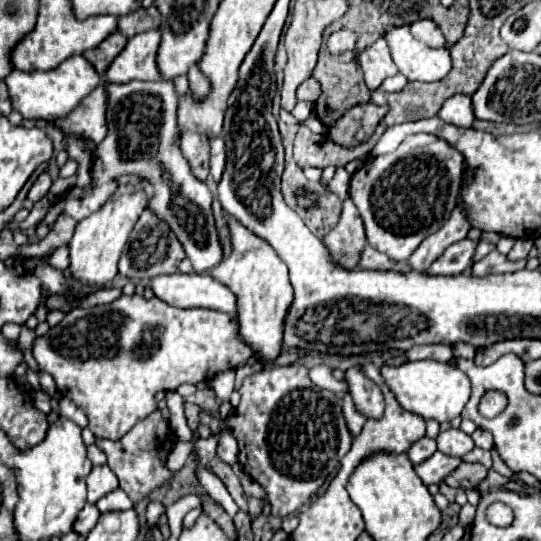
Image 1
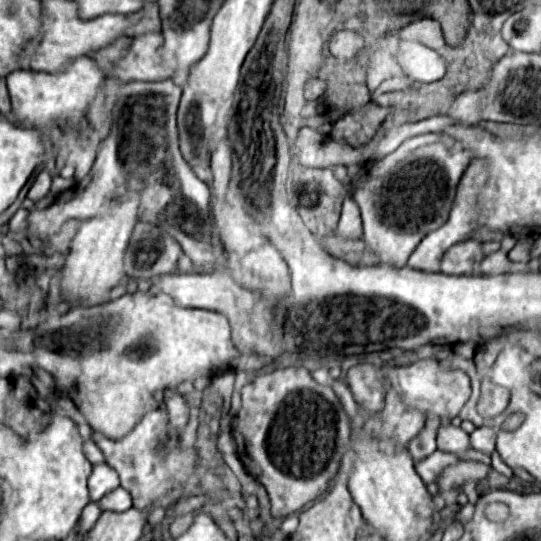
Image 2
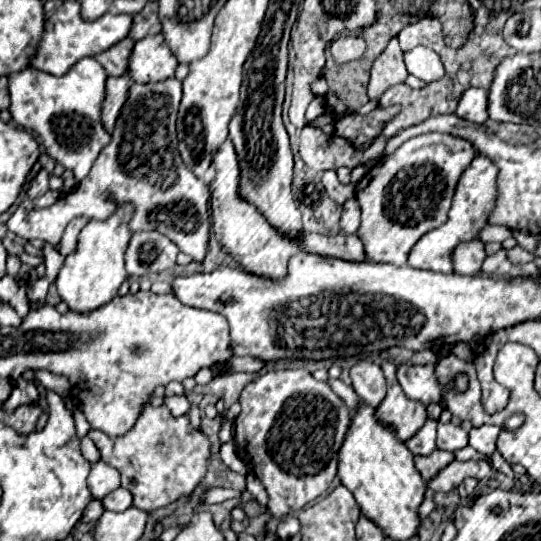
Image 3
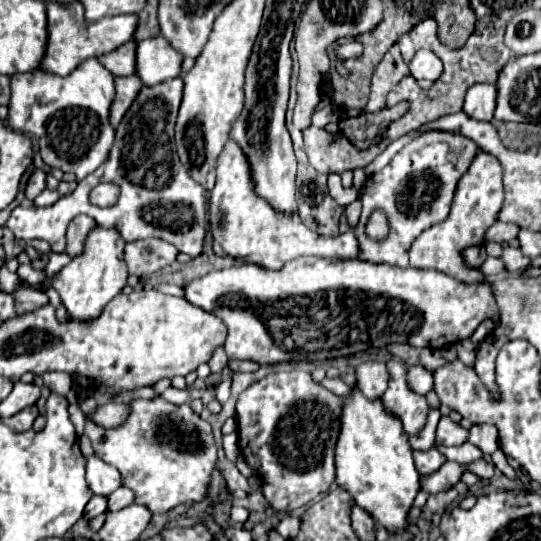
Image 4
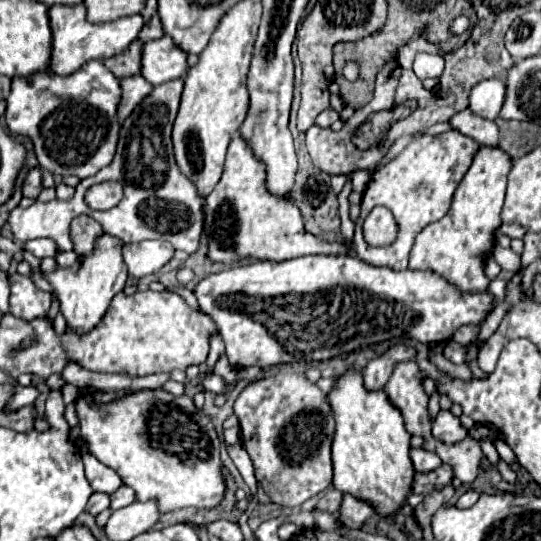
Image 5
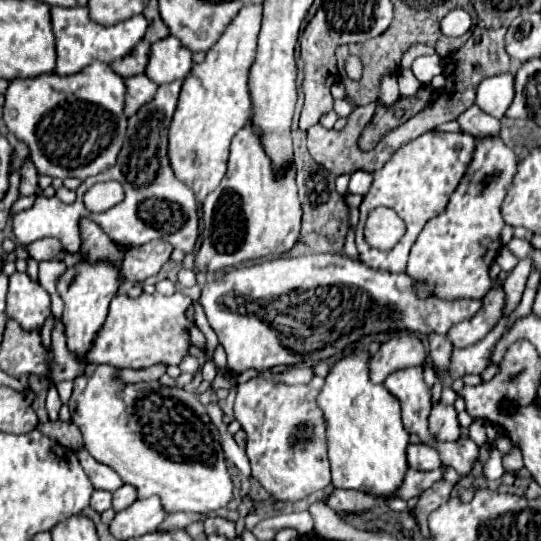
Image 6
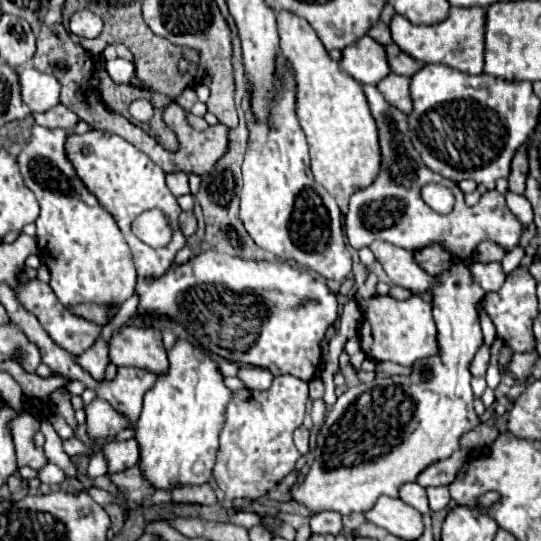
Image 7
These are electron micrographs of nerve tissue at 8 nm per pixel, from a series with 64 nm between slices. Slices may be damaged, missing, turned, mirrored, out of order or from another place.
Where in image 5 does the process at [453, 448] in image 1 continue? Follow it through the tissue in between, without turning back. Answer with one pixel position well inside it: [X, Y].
[447, 429]

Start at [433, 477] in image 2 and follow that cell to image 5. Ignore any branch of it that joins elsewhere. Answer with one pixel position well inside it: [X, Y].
[425, 462]

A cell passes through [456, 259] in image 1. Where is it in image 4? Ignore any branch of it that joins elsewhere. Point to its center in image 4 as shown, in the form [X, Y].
[475, 257]

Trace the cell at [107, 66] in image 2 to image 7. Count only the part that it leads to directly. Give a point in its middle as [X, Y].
[400, 64]

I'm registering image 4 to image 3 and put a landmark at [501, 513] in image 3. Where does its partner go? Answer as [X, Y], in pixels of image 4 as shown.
[501, 513]

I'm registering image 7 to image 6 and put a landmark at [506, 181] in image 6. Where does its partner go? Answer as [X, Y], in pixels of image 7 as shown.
[34, 181]

